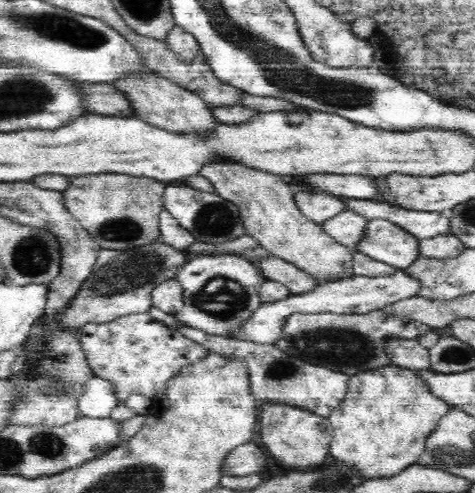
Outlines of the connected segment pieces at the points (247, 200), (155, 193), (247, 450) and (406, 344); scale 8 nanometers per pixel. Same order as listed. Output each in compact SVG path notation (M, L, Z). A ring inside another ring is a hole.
M218 158L213 162L205 163L200 168L200 174L207 178L215 188L215 192L222 198L233 202L240 211L245 231L252 238L255 238L260 246L270 250L271 254L294 264L306 275L310 275L318 284L345 280L354 277L352 249L337 243L320 225L313 220L306 218L295 203L295 189L286 181L286 177L278 174L270 174L266 170L256 170L252 166L244 166L243 163L235 162L232 159Z
M100 172L84 176L68 176L69 188L62 192L68 212L106 250L128 250L146 246L161 238L160 212L167 183L147 176L118 172Z
M245 442L240 444L226 456L223 467L223 476L248 476L260 472L266 464L266 454L258 448L258 444Z
M390 339L386 353L394 365L408 367L410 370L430 369L429 350L417 340Z

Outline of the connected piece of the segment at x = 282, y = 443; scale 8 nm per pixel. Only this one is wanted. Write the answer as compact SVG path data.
M264 403L261 406L260 438L266 450L284 466L296 470L308 470L328 457L333 439L333 428L329 418L320 417L302 407L286 403Z

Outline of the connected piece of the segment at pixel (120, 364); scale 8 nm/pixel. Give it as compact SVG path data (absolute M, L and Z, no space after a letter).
M149 311L118 316L110 322L86 322L78 338L88 366L92 367L95 376L112 382L120 400L138 393L152 401L160 401L168 380L172 380L184 366L204 358L209 352L198 342L168 329L162 322L156 322Z

